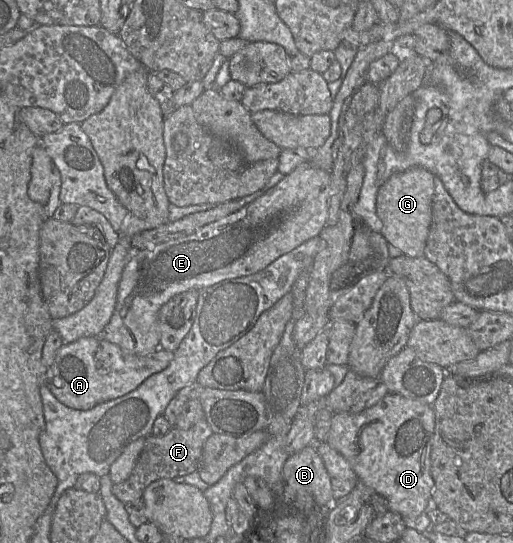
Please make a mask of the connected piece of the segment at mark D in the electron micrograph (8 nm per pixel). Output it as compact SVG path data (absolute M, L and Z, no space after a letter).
M387 394L360 413L333 414L325 442L348 461L358 481L387 500L389 511L417 517L432 505L430 455L434 428L432 405Z

